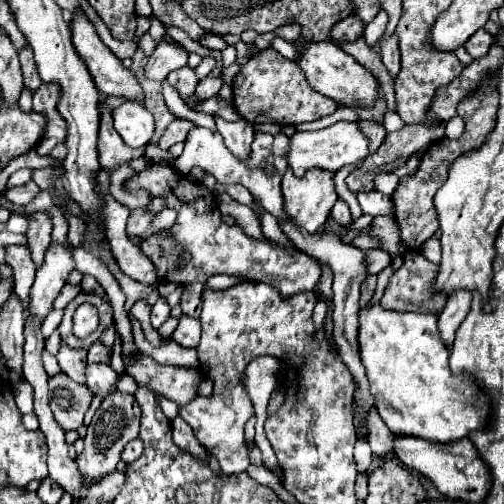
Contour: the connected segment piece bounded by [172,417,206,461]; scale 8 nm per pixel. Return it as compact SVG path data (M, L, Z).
M176 417L176 419L172 421L172 433L174 433L174 443L176 443L180 449L190 451L194 457L206 461L206 451L204 451L204 447L196 441L194 433L190 431L190 427L188 427L180 417Z

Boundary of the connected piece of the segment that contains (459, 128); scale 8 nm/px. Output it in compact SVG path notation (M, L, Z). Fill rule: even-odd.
M454 117L446 123L446 137L448 139L458 139L464 133L464 121L460 117Z

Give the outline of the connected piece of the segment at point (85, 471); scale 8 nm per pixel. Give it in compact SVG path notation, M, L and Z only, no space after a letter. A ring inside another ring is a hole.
M116 391L112 397L102 401L96 415L92 417L92 423L88 425L84 437L84 451L82 455L78 455L78 469L86 487L92 485L92 481L98 481L100 477L106 477L108 473L116 471L122 449L126 447L128 441L138 437L138 427L140 427L140 407L136 405L132 395Z

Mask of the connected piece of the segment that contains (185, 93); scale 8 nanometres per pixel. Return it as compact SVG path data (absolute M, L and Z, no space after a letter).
M182 67L182 69L176 69L176 71L172 71L172 73L168 75L168 83L170 83L170 85L180 93L180 97L186 101L186 99L192 97L198 79L196 79L196 75L194 75L194 71L192 71L190 67Z

